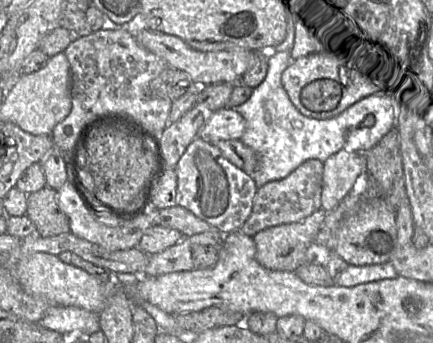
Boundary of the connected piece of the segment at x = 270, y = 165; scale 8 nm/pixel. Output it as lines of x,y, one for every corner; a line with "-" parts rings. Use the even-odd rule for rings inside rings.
274,52
268,54
268,71
264,81
253,89
252,96
242,105
234,107
246,121
245,131
240,140
251,148
257,156
257,166
252,174
249,174
259,188
268,182
281,180
290,175
302,163
310,159
325,161
340,150
347,152
367,153
379,141
395,127
398,108
382,93
366,97
340,115
331,119
317,120
304,116
291,102
282,85
282,74
291,62
290,52

